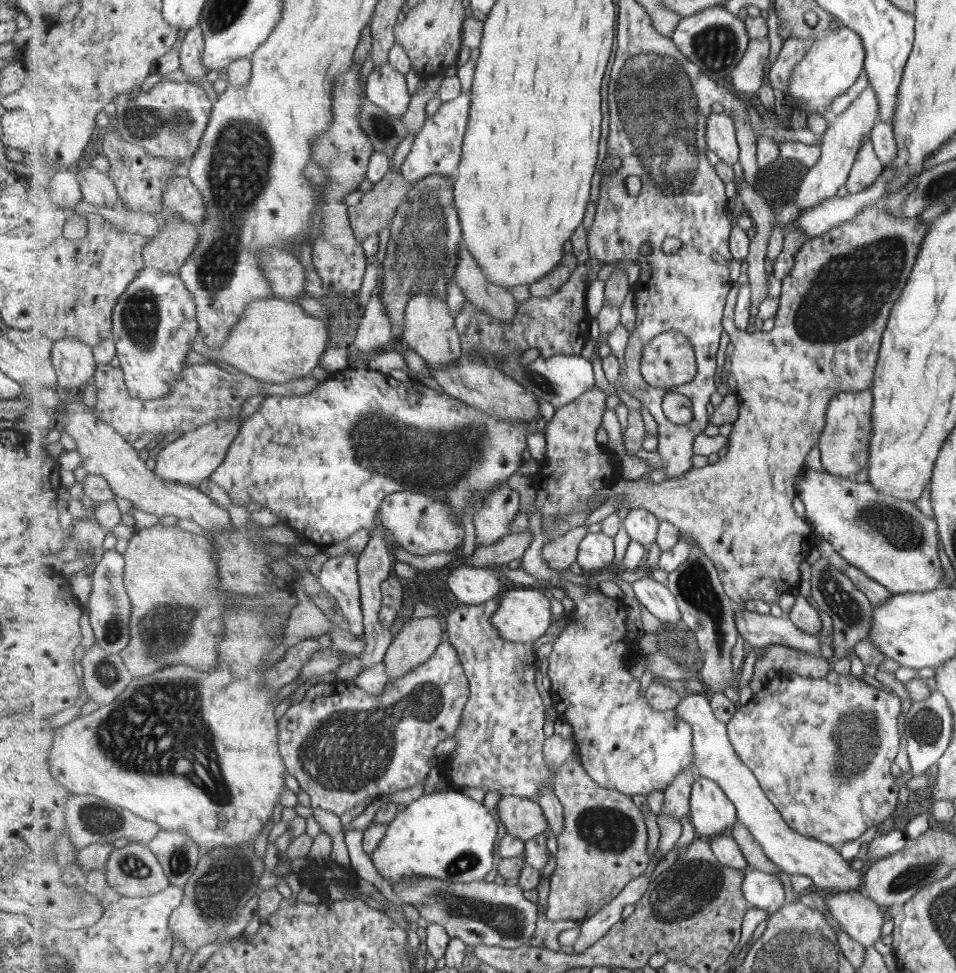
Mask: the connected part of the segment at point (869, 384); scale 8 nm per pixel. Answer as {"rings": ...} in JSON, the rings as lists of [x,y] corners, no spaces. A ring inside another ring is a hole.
{"rings":[[[875,201],[875,204],[865,205],[857,216],[852,216],[845,223],[829,229],[827,233],[823,233],[817,237],[813,237],[803,246],[802,252],[796,258],[795,268],[791,274],[782,281],[780,304],[774,316],[775,326],[770,331],[761,331],[749,333],[744,330],[739,330],[735,327],[734,311],[740,284],[737,282],[731,283],[731,290],[725,302],[725,310],[723,310],[723,327],[728,334],[729,341],[733,344],[734,349],[730,354],[727,369],[736,379],[736,389],[739,402],[739,418],[734,421],[731,433],[728,435],[729,446],[725,456],[721,456],[716,463],[710,464],[703,469],[693,468],[685,474],[681,474],[678,478],[667,479],[660,483],[653,483],[650,480],[626,481],[621,478],[613,481],[611,487],[601,489],[599,495],[593,499],[593,510],[601,508],[609,498],[623,498],[621,500],[621,508],[630,506],[632,509],[647,509],[659,521],[669,521],[675,523],[675,526],[680,528],[682,534],[691,535],[695,541],[699,542],[703,551],[711,558],[718,570],[724,590],[726,594],[737,605],[744,606],[747,600],[761,600],[767,605],[778,603],[781,600],[784,592],[794,592],[800,582],[801,572],[799,566],[803,564],[803,560],[811,554],[811,550],[816,548],[814,528],[810,523],[797,515],[793,510],[793,500],[798,496],[798,488],[795,481],[799,478],[799,473],[804,468],[803,462],[809,454],[809,450],[820,441],[822,432],[826,425],[826,414],[831,400],[841,392],[848,391],[865,391],[872,389],[875,382],[875,365],[878,360],[878,352],[881,346],[882,332],[886,328],[886,322],[889,320],[890,309],[893,308],[894,302],[898,300],[899,293],[909,280],[910,270],[913,268],[913,263],[921,249],[922,242],[925,240],[926,230],[929,226],[921,221],[920,215],[915,217],[894,217],[886,214],[883,208],[883,201]]]}

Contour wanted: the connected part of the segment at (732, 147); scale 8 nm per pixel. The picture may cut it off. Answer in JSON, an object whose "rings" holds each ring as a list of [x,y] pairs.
{"rings":[[[712,113],[708,118],[706,129],[708,148],[727,164],[739,163],[741,148],[737,144],[737,132],[733,120],[725,113]]]}

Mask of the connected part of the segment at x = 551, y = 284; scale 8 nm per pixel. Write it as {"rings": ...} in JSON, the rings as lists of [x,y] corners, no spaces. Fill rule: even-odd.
{"rings":[[[573,253],[565,254],[563,261],[553,272],[543,276],[539,282],[529,286],[532,296],[550,297],[557,294],[563,285],[570,280],[571,275],[578,268],[578,259]]]}

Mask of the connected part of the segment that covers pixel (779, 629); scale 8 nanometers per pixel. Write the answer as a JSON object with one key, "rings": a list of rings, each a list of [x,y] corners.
{"rings":[[[737,607],[735,623],[747,648],[782,644],[821,657],[818,636],[800,630],[785,615],[775,618]]]}

